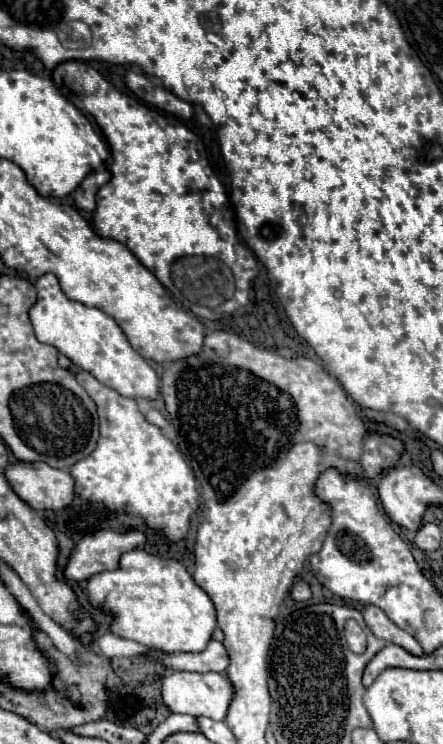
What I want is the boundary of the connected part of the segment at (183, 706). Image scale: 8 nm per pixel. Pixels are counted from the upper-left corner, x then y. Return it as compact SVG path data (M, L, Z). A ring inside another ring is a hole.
M174 671L162 677L162 697L172 713L188 713L194 717L210 717L214 721L224 721L228 707L234 699L234 685L222 673L188 673Z

